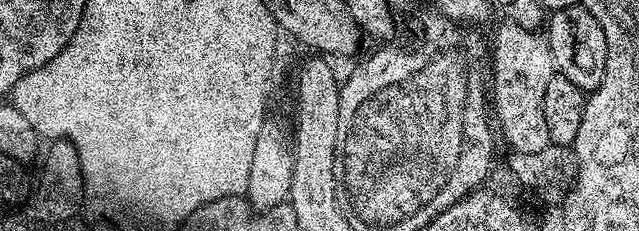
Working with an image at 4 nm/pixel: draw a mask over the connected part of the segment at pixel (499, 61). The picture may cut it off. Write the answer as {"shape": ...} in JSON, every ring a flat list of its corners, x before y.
{"shape":[[501,24,497,30,497,35,494,36,493,42,491,38,491,68,493,64,493,76,491,72,491,104,495,109,496,119,501,120,501,128,505,132,505,138,510,142,514,147,512,148,516,153,519,154,530,154,531,152,543,152,543,148,547,148,551,145,549,140,549,133,547,132,547,120,543,116,543,95,547,93,547,84,551,81,551,76,555,72,555,67,553,65,553,57,549,51,549,44,544,33,538,32,537,30,528,30,522,26,514,26,512,24]]}

